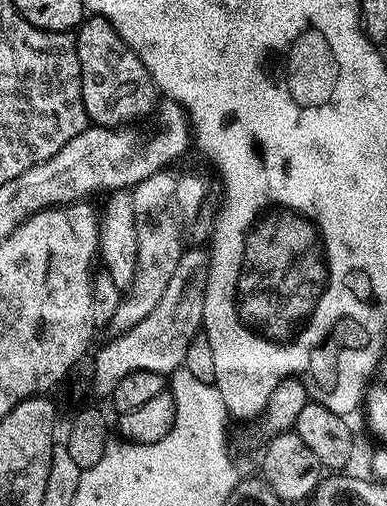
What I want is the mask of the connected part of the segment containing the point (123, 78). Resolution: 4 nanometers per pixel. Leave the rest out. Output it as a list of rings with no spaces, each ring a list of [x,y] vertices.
[[[99,16],[85,17],[74,37],[80,65],[82,104],[88,113],[89,123],[127,126],[152,113],[158,101],[158,91],[150,72],[146,72],[142,60],[138,60],[122,36],[118,36],[110,20]]]

